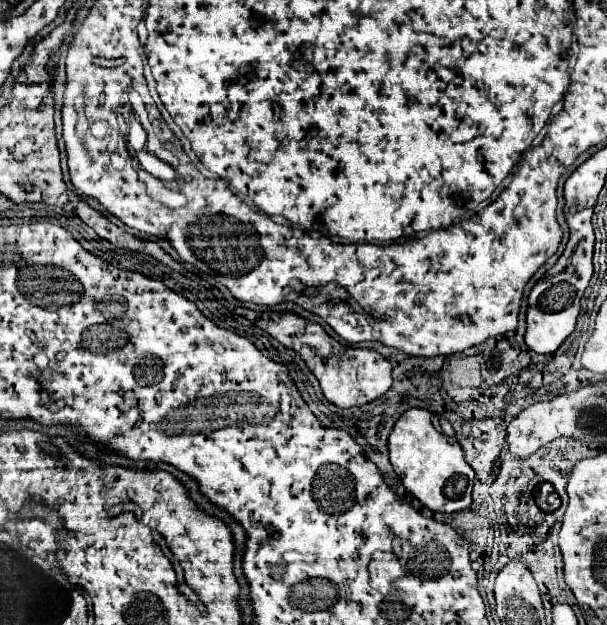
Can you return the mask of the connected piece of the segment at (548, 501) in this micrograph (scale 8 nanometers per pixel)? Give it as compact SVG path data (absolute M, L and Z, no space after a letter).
M541 483L535 489L535 503L541 511L555 511L559 507L559 495L551 483Z

